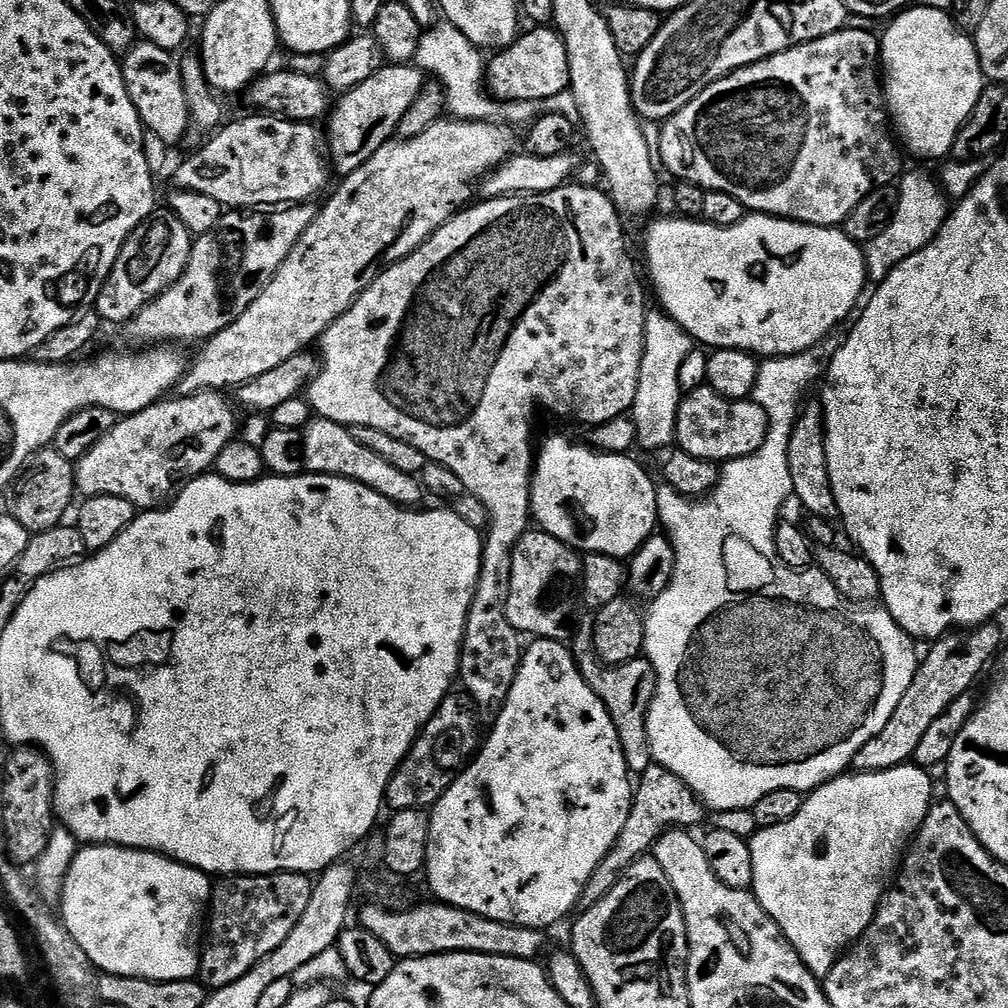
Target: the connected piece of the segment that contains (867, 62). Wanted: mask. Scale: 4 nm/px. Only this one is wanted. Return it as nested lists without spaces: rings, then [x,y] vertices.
[[[845,27],[844,32],[833,30],[827,34],[817,35],[810,42],[799,44],[786,49],[773,56],[759,60],[756,64],[747,64],[716,80],[696,95],[682,110],[678,110],[667,120],[663,121],[660,132],[660,152],[658,148],[658,160],[668,167],[668,172],[677,181],[685,180],[691,184],[697,184],[705,192],[721,192],[722,194],[734,194],[738,202],[749,213],[763,214],[765,216],[778,216],[781,220],[797,220],[799,224],[813,224],[819,228],[834,228],[843,225],[844,219],[866,198],[866,194],[877,191],[881,186],[888,184],[901,175],[900,156],[896,153],[897,141],[890,131],[889,121],[886,119],[886,105],[882,95],[882,76],[878,71],[880,64],[880,40],[867,27]]]

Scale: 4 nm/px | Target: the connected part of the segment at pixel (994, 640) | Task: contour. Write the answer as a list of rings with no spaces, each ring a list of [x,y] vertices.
[[[995,623],[981,624],[971,630],[956,630],[941,636],[931,645],[924,660],[919,661],[916,677],[910,682],[898,706],[891,716],[880,725],[880,733],[858,754],[854,754],[851,767],[856,772],[881,772],[887,768],[897,768],[899,764],[909,763],[916,755],[918,742],[930,730],[930,722],[946,711],[956,699],[969,691],[968,687],[980,676],[980,671],[988,664],[988,659],[1001,651],[1000,632]]]

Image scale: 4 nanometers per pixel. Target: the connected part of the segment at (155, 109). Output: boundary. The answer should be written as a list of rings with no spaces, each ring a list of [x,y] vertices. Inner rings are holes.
[[[137,42],[128,49],[122,60],[126,90],[134,102],[147,131],[158,134],[162,142],[170,146],[190,132],[186,90],[182,86],[182,74],[177,57],[166,49],[147,42]]]

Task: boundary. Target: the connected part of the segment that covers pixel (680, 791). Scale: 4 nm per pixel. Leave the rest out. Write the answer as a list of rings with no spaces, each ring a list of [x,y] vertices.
[[[649,763],[645,772],[639,773],[638,783],[632,794],[632,809],[628,812],[626,826],[622,826],[622,834],[610,846],[606,858],[594,870],[594,874],[584,886],[584,892],[580,895],[579,907],[581,909],[594,906],[610,894],[614,882],[624,875],[635,860],[641,856],[651,853],[655,849],[656,841],[669,830],[692,830],[695,824],[706,815],[706,809],[696,795],[682,782],[682,778],[675,776],[670,770],[666,770],[661,764]]]

